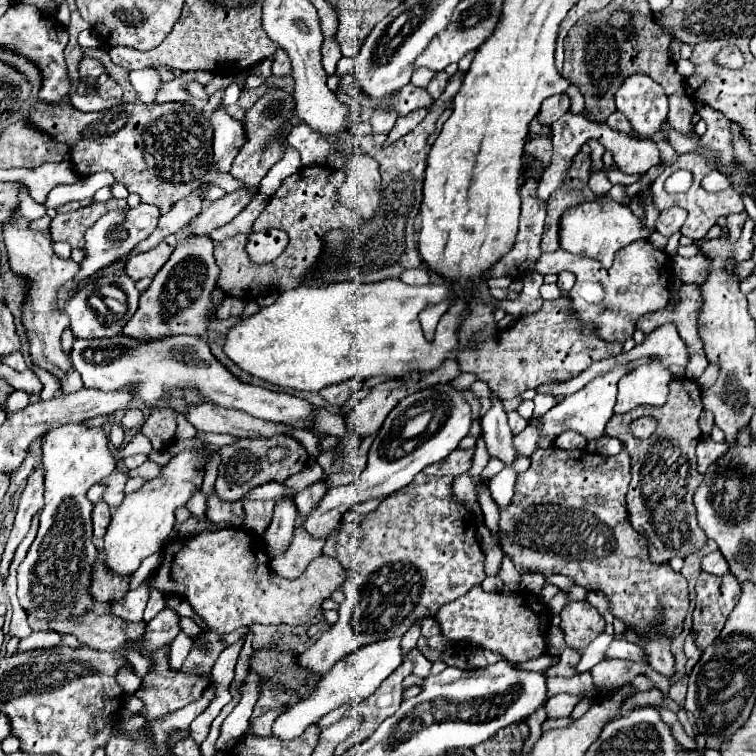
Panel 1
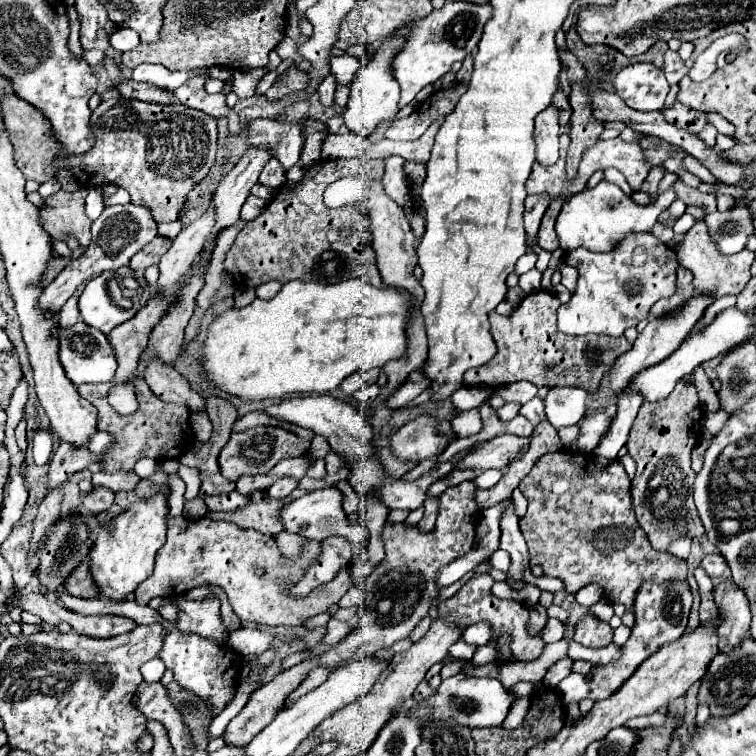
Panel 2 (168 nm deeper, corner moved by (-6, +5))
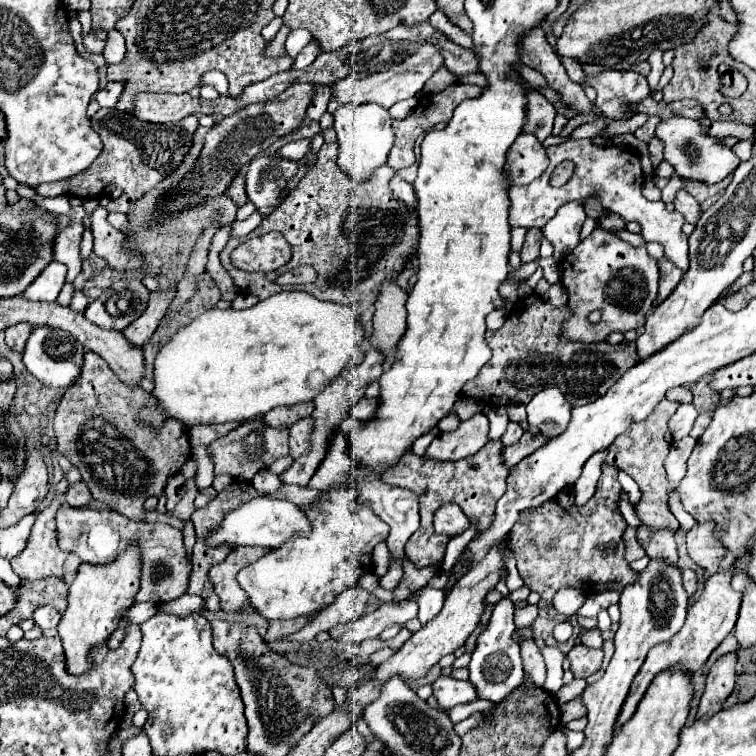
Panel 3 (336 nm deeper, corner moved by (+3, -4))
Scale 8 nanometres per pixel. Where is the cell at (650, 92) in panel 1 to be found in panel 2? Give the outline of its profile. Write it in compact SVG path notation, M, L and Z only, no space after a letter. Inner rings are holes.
M634 63L624 67L614 77L616 95L638 111L664 109L664 99L670 91L670 85L664 77L664 71L652 63Z

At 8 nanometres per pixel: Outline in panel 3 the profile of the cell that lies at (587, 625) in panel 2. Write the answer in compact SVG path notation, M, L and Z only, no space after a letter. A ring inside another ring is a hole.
M577 644L569 650L567 658L571 662L573 676L575 678L587 678L601 668L603 650L593 650L593 648L585 648L583 644Z

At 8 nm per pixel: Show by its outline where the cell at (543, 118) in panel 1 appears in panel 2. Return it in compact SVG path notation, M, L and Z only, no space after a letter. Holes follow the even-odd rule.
M550 105L540 115L536 115L536 131L534 131L534 141L536 141L536 159L542 165L554 165L558 161L558 135L560 135L560 125L558 125L558 115L560 111Z

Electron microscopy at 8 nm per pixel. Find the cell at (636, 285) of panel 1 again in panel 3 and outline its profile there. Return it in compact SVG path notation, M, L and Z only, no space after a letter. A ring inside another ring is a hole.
M595 228L591 236L587 236L571 254L567 254L561 260L561 282L569 294L567 306L571 308L573 316L563 324L563 336L567 340L579 340L579 342L603 342L611 332L627 332L637 330L645 324L645 314L653 306L657 298L657 286L659 286L659 268L657 260L651 258L645 250L645 246L631 246L623 240L619 240L615 234ZM593 310L601 310L601 322L589 324L587 316Z

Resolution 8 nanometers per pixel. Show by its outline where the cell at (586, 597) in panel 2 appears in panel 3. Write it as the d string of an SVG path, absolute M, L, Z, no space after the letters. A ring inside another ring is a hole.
M561 588L555 598L553 598L553 606L557 612L565 614L567 618L575 616L575 612L579 610L579 606L585 602L585 594L575 590L575 588Z

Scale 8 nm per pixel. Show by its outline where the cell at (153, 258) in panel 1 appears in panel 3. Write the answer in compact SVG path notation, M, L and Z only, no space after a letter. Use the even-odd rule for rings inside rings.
M97 206L91 214L93 226L93 252L109 262L117 270L135 270L143 264L143 258L126 246L127 238L107 222L107 210Z

